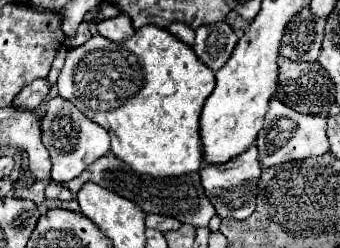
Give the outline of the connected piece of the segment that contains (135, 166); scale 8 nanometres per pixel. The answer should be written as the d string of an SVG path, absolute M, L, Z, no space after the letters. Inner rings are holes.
M142 26L126 42L112 42L104 36L92 36L86 44L66 54L64 68L58 76L58 94L76 104L92 122L100 124L112 138L112 152L132 166L132 170L150 176L180 176L198 172L202 166L200 112L204 100L216 84L214 72L204 66L194 50L158 26Z

